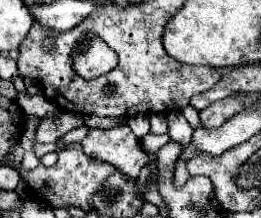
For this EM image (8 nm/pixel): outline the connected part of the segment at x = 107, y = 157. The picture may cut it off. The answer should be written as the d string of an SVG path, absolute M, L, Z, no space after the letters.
M119 125L113 129L91 129L83 139L83 151L97 159L115 165L119 171L131 179L139 177L143 165L155 161L155 153L147 153L129 125Z

